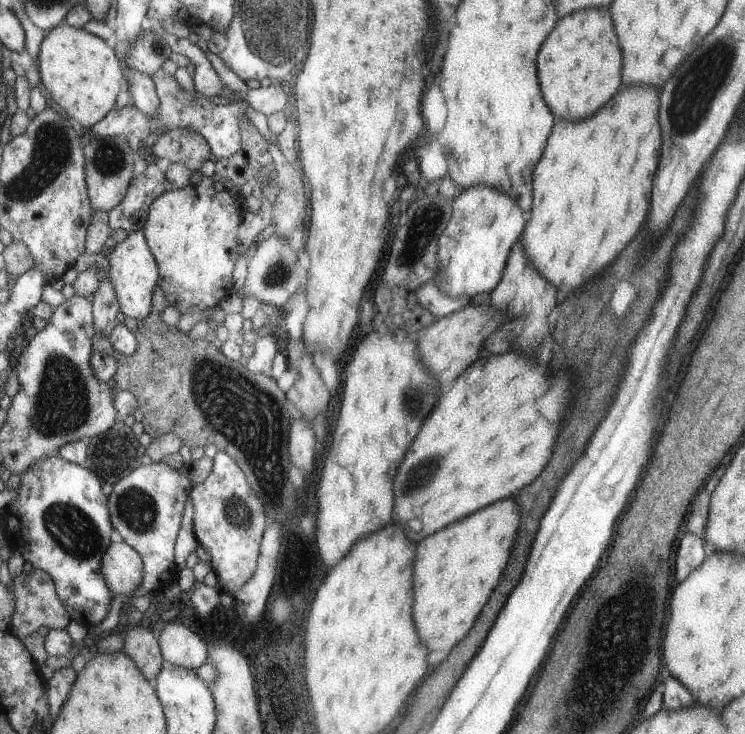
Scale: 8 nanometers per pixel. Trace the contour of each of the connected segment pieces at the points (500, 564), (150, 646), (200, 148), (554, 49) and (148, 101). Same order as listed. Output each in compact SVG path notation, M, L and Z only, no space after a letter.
M505 497L482 510L476 510L472 516L460 518L458 522L452 522L443 529L437 530L417 543L416 549L416 586L414 598L416 606L412 606L412 616L416 618L416 630L420 630L420 639L424 638L424 646L430 652L451 651L458 642L470 632L472 624L479 618L479 614L487 606L491 598L492 590L496 588L506 562L510 558L510 548L516 536L516 524L518 524L518 508L516 500Z
M134 626L124 634L123 653L134 660L147 679L156 678L162 666L162 656L152 632L141 626Z
M175 128L156 140L151 152L171 163L185 164L193 173L198 172L204 160L212 158L211 145L199 132L189 128Z
M580 10L580 14L570 14L562 18L560 26L552 30L552 38L544 42L544 50L540 50L540 86L544 86L544 98L548 98L548 108L556 118L562 120L582 120L594 116L620 88L620 70L622 56L618 48L618 38L612 26L612 18L608 10Z
M123 67L124 87L131 94L132 104L146 116L156 116L160 108L160 97L155 82L150 76L140 74L138 70Z

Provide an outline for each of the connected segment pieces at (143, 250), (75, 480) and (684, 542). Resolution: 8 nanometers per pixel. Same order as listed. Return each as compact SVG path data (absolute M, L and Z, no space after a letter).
M134 230L128 233L126 239L107 252L107 255L109 268L105 273L114 286L120 312L138 321L148 317L154 307L152 298L155 294L159 272L155 255L148 246L144 230Z
M53 453L48 458L38 460L32 468L20 474L16 500L2 511L4 531L11 540L13 550L20 552L34 569L41 569L50 574L55 583L56 594L59 594L60 600L67 607L71 620L87 628L101 624L115 596L104 578L102 569L104 552L110 546L110 534L115 527L112 526L108 506L109 498L102 494L102 483L91 470L68 462L58 453Z
M686 532L676 550L676 582L686 580L706 560L703 538Z

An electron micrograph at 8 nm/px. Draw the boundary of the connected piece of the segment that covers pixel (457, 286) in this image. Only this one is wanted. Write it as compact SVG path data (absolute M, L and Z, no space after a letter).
M476 184L472 188L462 189L460 194L448 205L452 209L452 217L438 239L438 254L436 254L436 258L438 258L438 266L436 266L438 272L436 274L438 276L434 278L433 282L442 294L446 294L450 298L466 296L466 298L471 299L478 294L484 294L484 292L491 293L503 280L503 273L512 246L516 245L527 226L527 214L520 210L519 203L514 198L510 198L502 190L490 188L486 184Z

